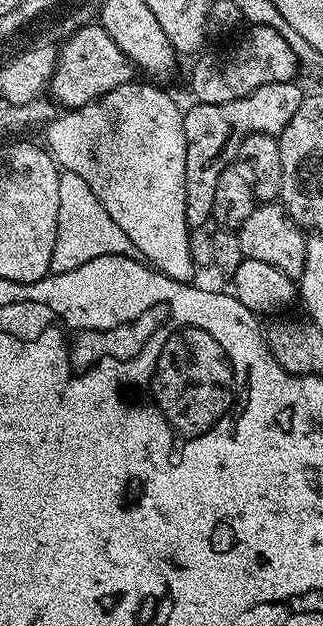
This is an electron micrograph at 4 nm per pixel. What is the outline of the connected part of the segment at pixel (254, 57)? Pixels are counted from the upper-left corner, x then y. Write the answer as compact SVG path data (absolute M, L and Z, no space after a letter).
M251 26L248 30L236 45L216 53L205 52L194 61L190 87L197 102L223 104L247 96L262 85L289 83L297 78L298 59L278 30L271 26Z

